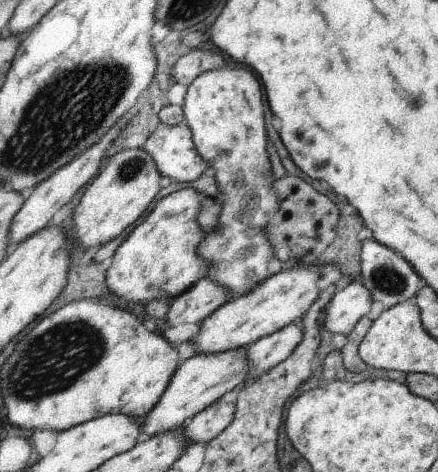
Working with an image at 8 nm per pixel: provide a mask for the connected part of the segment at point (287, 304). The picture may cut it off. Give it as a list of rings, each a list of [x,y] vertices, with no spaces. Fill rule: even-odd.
[[[319,265],[317,268],[296,268],[295,270],[280,271],[269,281],[261,283],[251,294],[239,296],[237,300],[228,301],[216,313],[209,314],[205,321],[197,325],[199,334],[191,344],[195,346],[195,356],[205,356],[205,354],[221,354],[237,348],[249,347],[259,339],[264,338],[289,326],[293,322],[298,322],[303,316],[303,312],[309,310],[309,306],[317,298],[321,288],[317,286],[317,280],[321,278]]]

